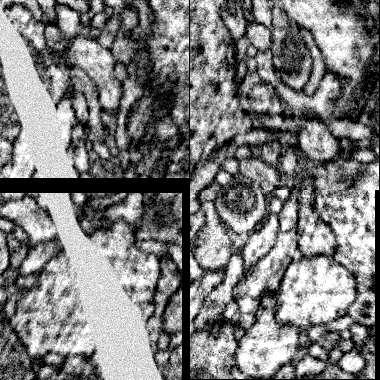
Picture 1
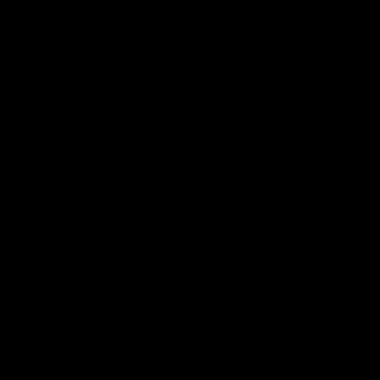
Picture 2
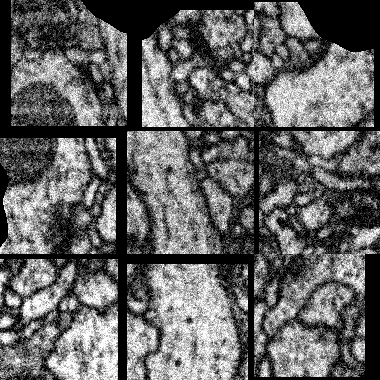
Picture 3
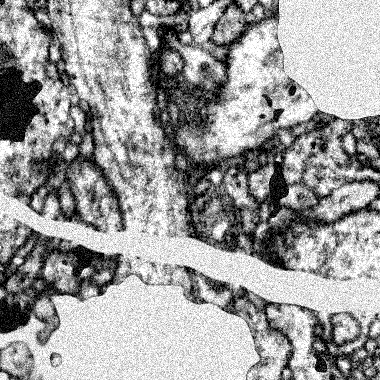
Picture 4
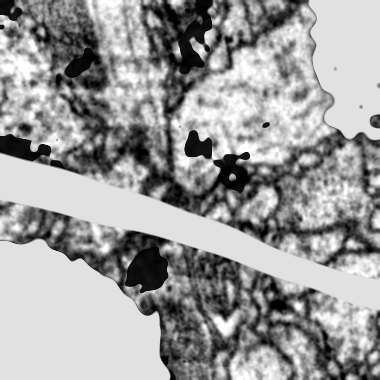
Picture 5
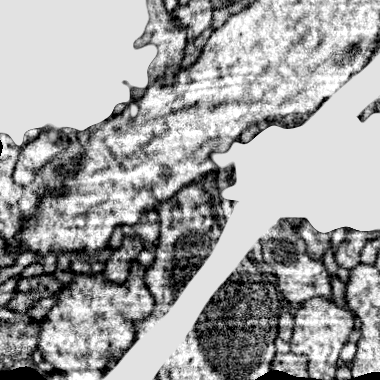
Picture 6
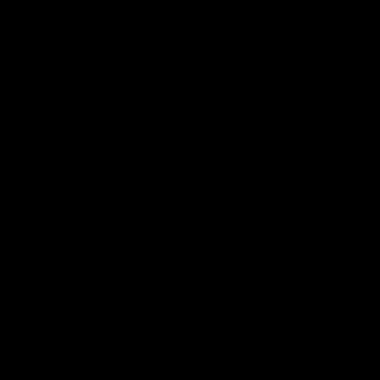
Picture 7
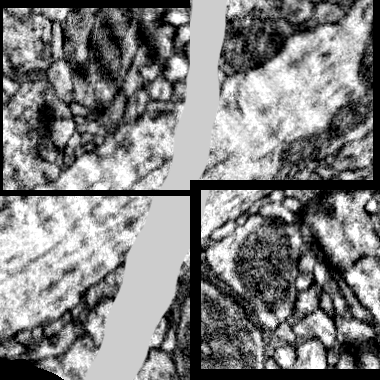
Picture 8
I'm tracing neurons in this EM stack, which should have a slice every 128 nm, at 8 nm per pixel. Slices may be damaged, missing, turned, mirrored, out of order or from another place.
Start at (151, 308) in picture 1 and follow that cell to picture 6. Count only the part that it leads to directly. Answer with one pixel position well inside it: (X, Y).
(92, 324)

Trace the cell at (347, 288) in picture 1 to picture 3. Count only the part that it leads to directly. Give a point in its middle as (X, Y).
(301, 360)

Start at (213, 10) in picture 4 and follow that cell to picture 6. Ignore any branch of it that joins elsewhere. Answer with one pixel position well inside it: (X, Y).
(197, 14)

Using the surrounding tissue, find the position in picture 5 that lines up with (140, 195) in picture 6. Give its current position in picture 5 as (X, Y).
(108, 258)

